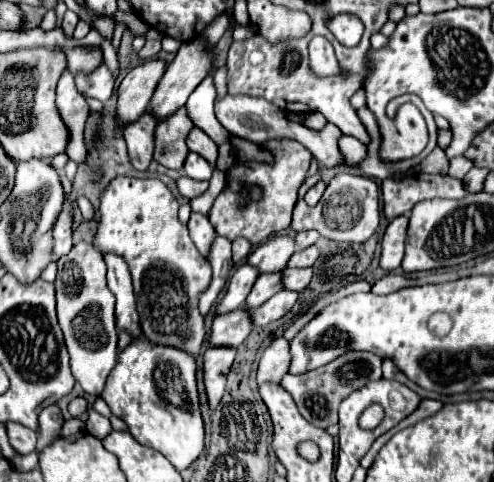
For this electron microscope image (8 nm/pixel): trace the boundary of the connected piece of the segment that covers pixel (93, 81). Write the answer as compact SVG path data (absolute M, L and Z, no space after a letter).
M101 62L101 66L89 74L83 74L83 72L77 74L75 84L85 98L95 98L95 100L101 98L105 102L113 94L113 78L105 62Z

